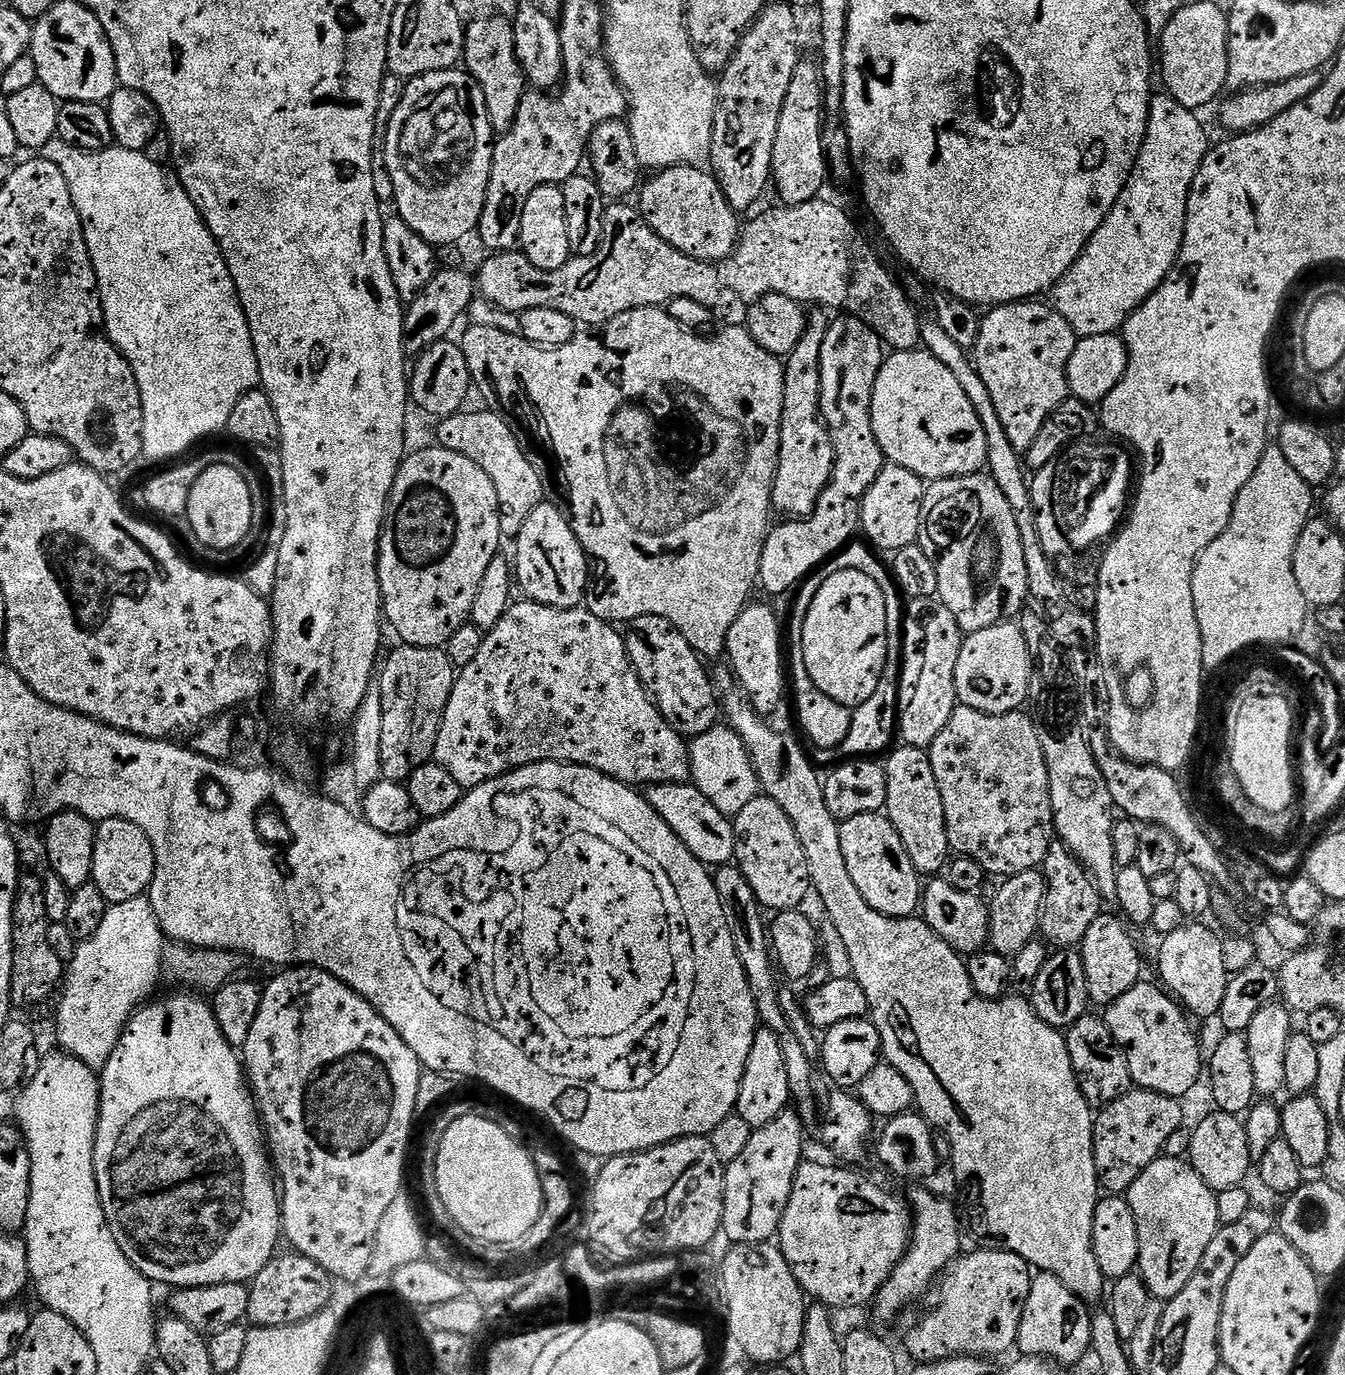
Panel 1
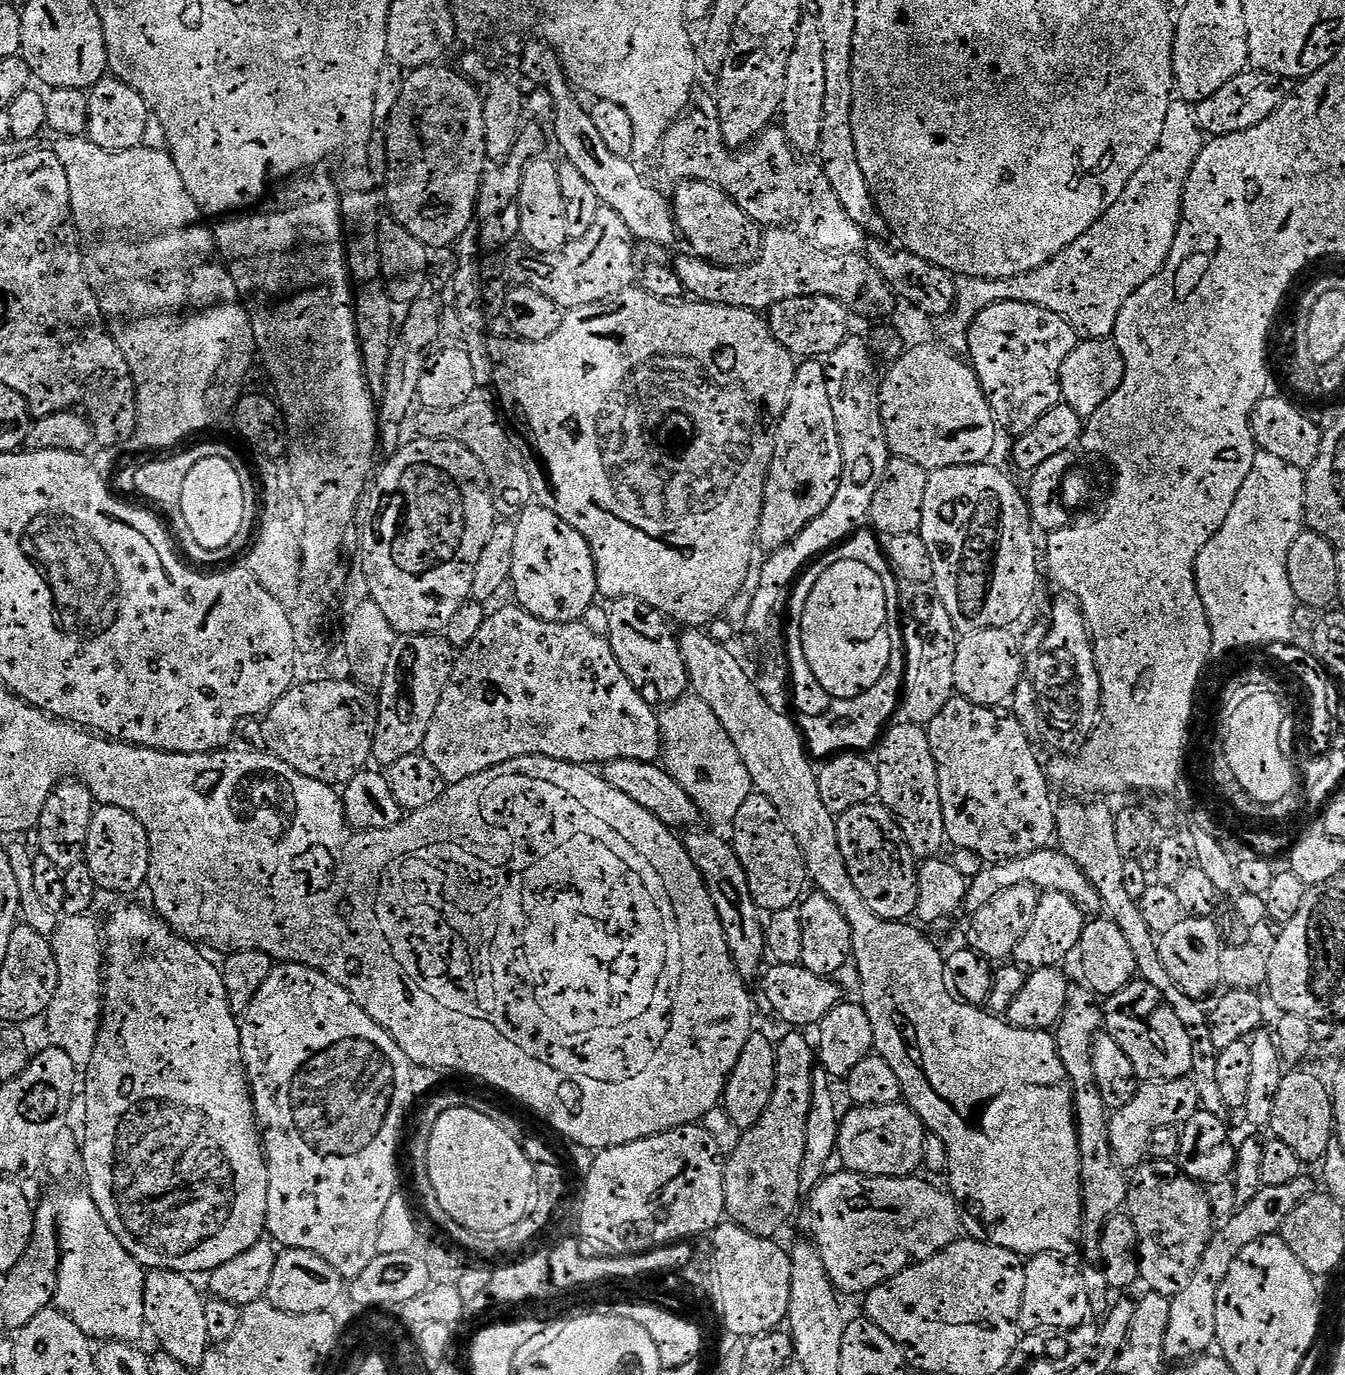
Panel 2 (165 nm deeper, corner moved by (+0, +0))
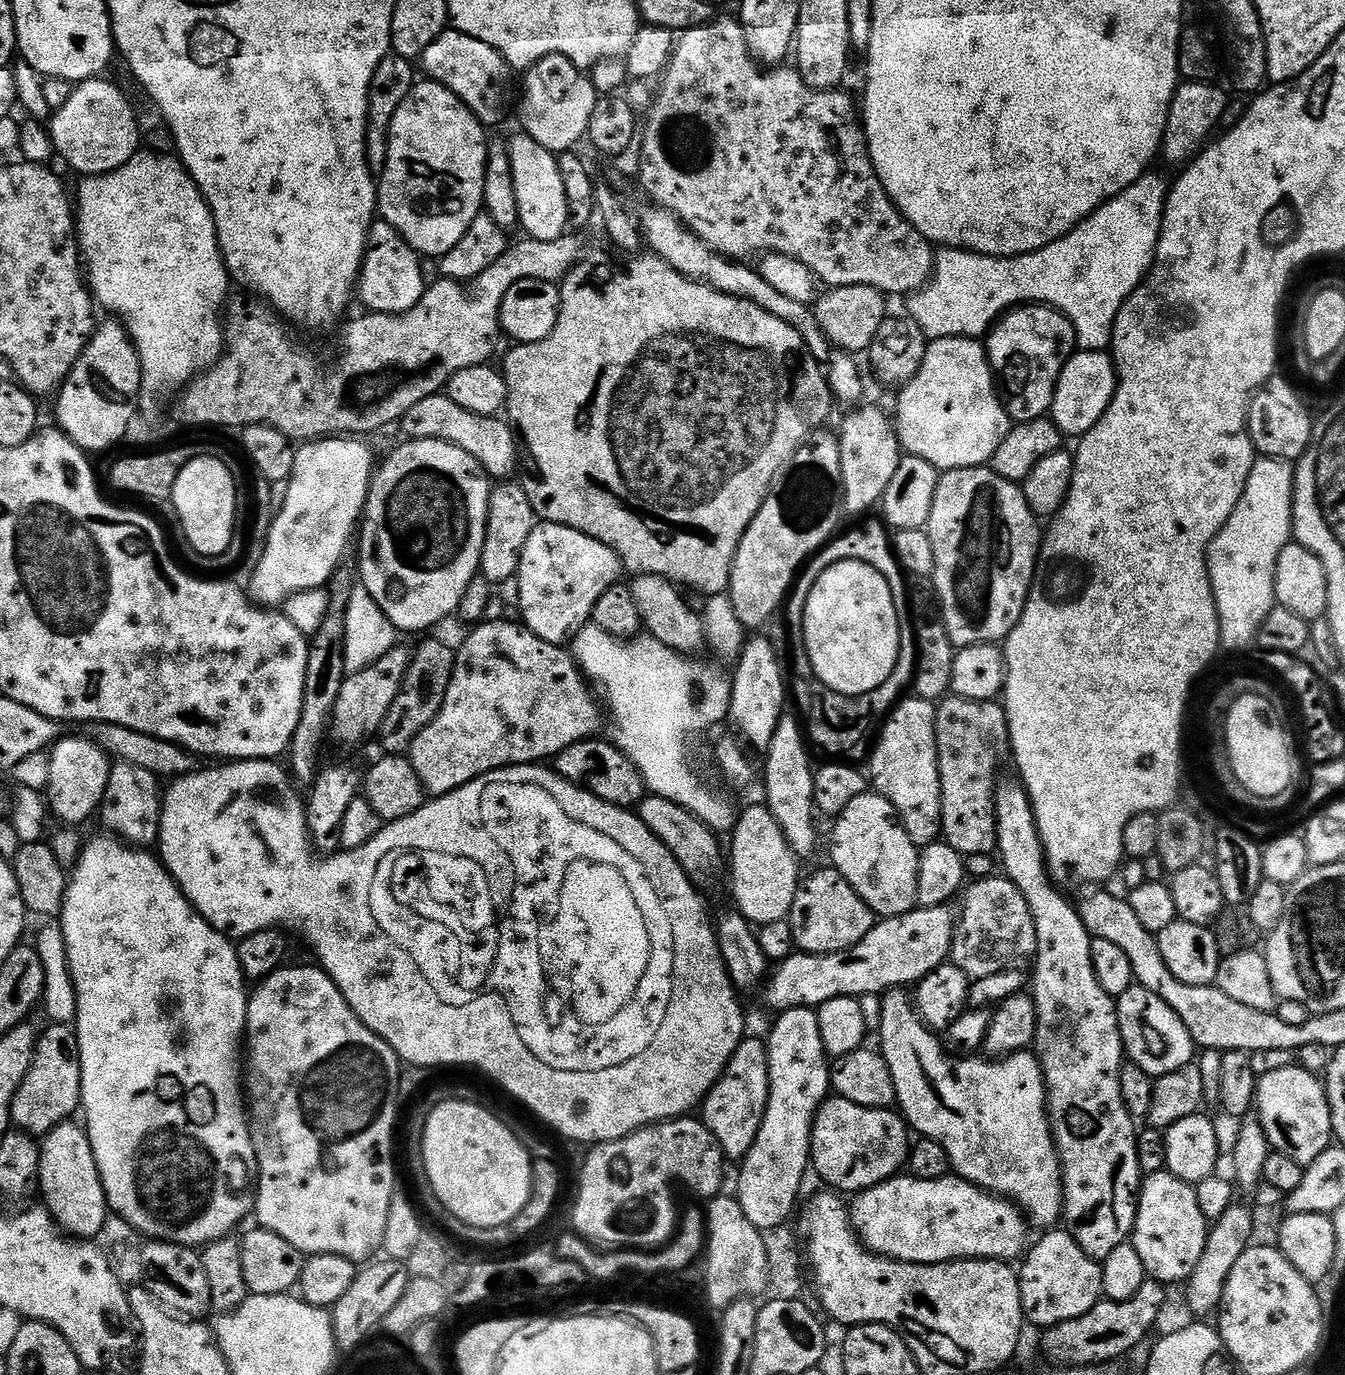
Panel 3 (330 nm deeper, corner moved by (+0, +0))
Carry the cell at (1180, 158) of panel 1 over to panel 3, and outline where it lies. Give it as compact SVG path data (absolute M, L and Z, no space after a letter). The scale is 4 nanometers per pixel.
M1146 174L1138 182L1134 182L1124 192L1118 193L1113 200L1097 208L1087 220L1078 227L1066 233L1061 240L1055 240L1053 244L1045 244L1036 252L1025 252L1022 256L994 256L994 312L1003 317L1009 310L1017 306L1047 306L1056 309L1067 318L1076 331L1077 345L1085 352L1102 352L1111 345L1112 325L1115 324L1120 308L1128 301L1128 297L1144 283L1156 258L1156 248L1160 245L1160 229L1164 226L1164 203L1168 201L1170 191L1169 181L1164 181L1160 176Z

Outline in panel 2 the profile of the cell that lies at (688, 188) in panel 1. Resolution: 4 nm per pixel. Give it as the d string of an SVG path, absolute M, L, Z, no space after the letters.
M681 180L675 185L676 193L671 193L672 214L676 218L676 227L681 237L688 239L693 253L710 264L719 264L726 268L741 268L744 264L753 264L760 256L761 225L748 217L728 195L706 182L697 180Z

